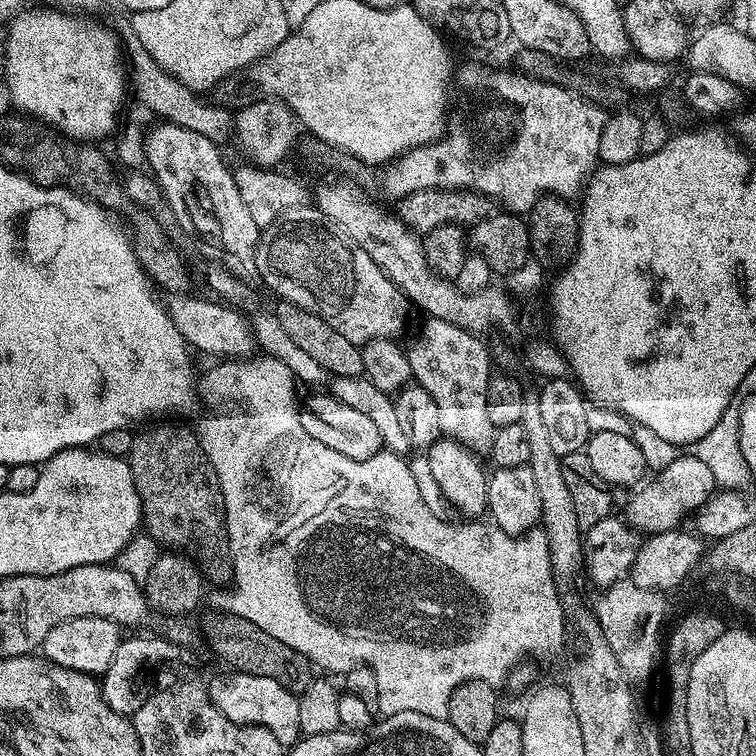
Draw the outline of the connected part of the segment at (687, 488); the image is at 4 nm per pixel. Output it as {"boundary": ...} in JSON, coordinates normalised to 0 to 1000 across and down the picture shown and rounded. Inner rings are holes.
{"boundary":[[[899,601],[881,619],[869,623],[835,655],[825,677],[843,702],[862,708],[898,697],[902,685],[919,679],[947,648],[942,624],[935,614],[917,601]]]}

